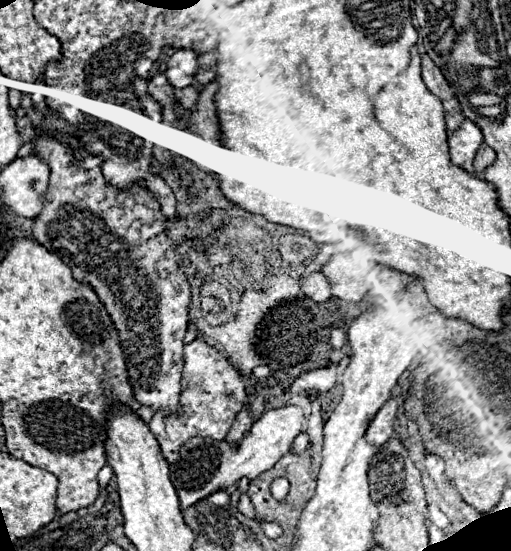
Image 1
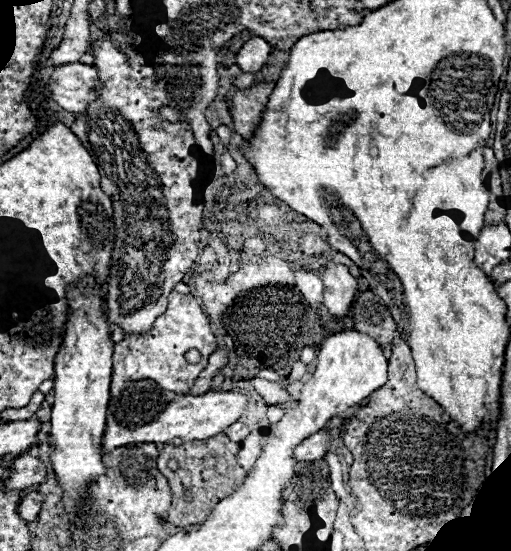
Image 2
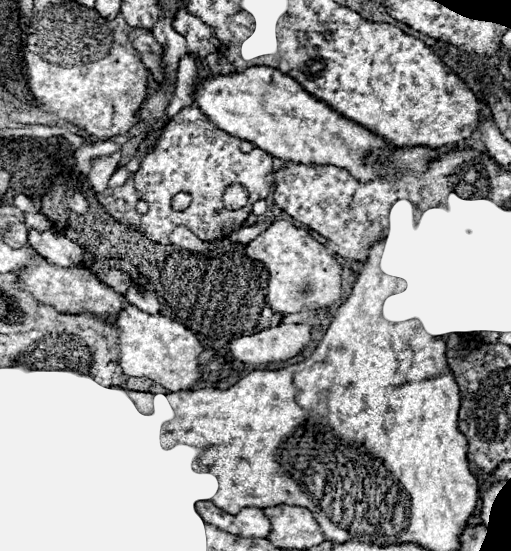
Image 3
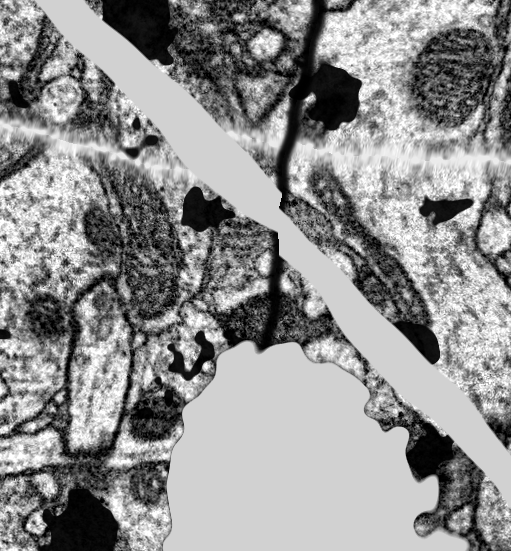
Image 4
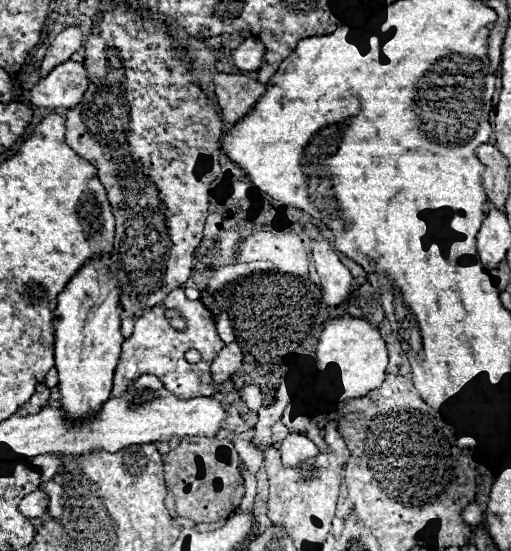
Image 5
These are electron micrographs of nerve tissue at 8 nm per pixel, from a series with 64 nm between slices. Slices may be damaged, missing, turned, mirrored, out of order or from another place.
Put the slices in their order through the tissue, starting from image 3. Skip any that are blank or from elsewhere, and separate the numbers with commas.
3, 5, 4, 2, 1

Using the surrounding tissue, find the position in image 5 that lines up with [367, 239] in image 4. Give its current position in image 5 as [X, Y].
[367, 248]

